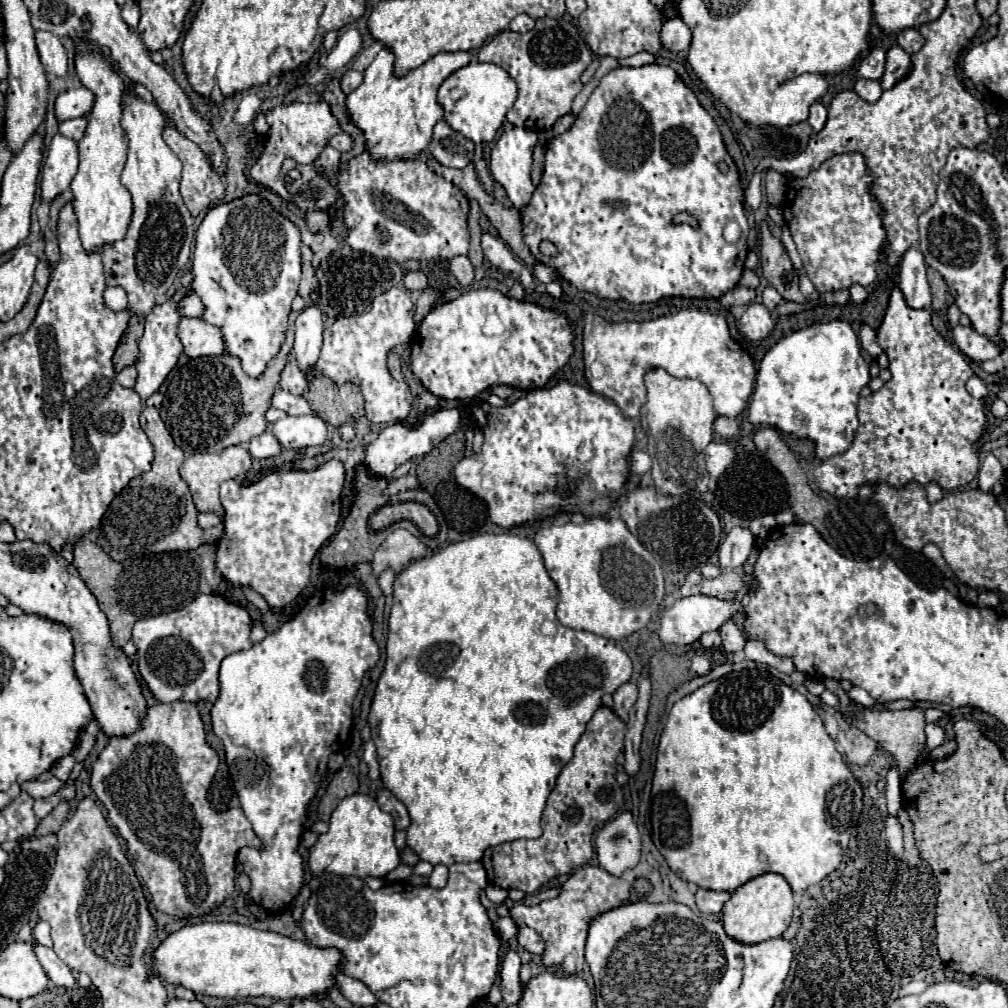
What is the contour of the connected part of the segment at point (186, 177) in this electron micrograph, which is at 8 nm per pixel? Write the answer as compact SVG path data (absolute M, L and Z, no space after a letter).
M166 126L166 144L172 148L172 152L180 152L180 162L184 166L180 194L190 214L198 216L200 212L216 206L226 196L226 188L204 160L202 150L184 140L184 136L178 136L178 132L170 132L170 126Z

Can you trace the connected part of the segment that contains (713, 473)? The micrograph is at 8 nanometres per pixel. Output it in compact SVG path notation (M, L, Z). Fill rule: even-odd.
M710 442L708 448L704 450L704 456L706 456L706 468L710 478L718 478L734 460L734 450L728 444Z

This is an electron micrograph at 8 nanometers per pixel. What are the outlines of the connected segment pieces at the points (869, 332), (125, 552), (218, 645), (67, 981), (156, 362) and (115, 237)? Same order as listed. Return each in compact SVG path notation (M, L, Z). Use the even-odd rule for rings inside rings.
M862 324L862 328L860 328L860 344L862 344L862 348L870 354L870 356L880 356L882 354L882 348L878 346L878 342L876 342L876 332L868 326L868 324Z
M146 406L140 414L140 424L154 446L152 470L136 476L108 506L96 544L110 554L110 558L122 562L134 554L158 554L172 550L196 550L202 544L214 544L222 536L222 524L216 528L200 528L196 522L198 510L192 502L188 484L180 478L178 466L184 462L184 452L172 440L158 408Z
M200 594L188 606L144 618L134 624L132 640L138 646L138 668L154 698L160 702L214 702L220 692L220 662L234 652L250 648L252 620L246 608L226 602L218 594Z
M36 944L36 956L44 968L44 972L48 974L52 986L56 988L70 988L74 986L74 974L72 970L56 956L56 952L52 948L44 948L40 944Z
M186 272L182 276L182 288L174 294L174 298L170 302L166 302L166 304L154 306L152 312L146 316L144 336L138 342L138 346L140 346L140 354L138 354L138 360L136 360L138 380L136 380L136 386L134 386L134 390L138 392L142 402L146 402L162 386L168 372L174 368L174 364L178 362L178 356L182 354L182 344L180 344L180 340L176 336L176 324L180 322L180 314L176 312L176 300L188 292L184 286L190 284L190 280L192 280L192 276L190 276L190 272Z
M80 52L76 54L76 72L86 88L96 96L94 106L88 114L86 136L80 144L80 166L74 176L70 190L74 194L72 206L78 220L80 240L88 254L110 246L126 236L130 218L132 218L132 198L130 192L120 182L120 174L128 156L128 138L120 126L120 98L124 92L124 80L112 70L112 66L98 52Z

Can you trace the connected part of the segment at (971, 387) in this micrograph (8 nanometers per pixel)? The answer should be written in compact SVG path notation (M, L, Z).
M972 376L972 378L966 382L966 390L968 390L968 394L974 396L974 398L984 398L984 396L988 394L984 382L982 382L978 376Z

